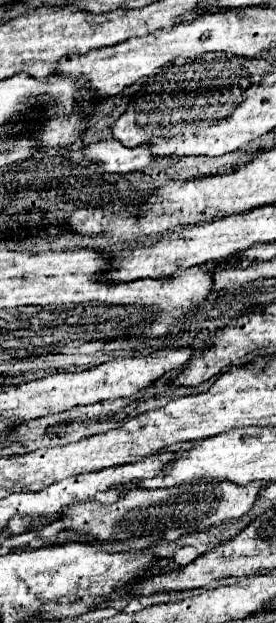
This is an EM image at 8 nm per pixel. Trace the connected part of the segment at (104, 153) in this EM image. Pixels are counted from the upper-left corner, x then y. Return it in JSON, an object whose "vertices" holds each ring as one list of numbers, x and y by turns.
{"vertices":[[113,137,93,141,83,149,83,155,85,159,101,165,107,173,129,173,147,167,155,161,155,157,145,145,137,149,129,149]]}

